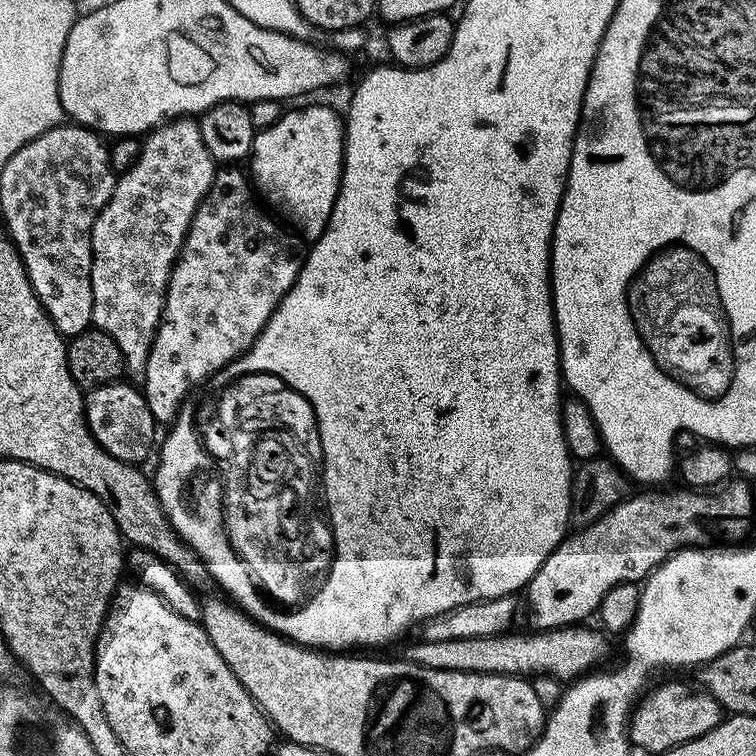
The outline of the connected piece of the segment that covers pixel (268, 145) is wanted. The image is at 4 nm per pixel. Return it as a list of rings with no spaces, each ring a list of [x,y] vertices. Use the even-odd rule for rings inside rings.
[[[312,104],[309,108],[298,109],[297,112],[285,111],[284,116],[278,118],[278,122],[274,122],[274,126],[259,129],[252,143],[250,176],[254,181],[255,191],[261,197],[264,195],[268,199],[267,207],[269,209],[277,208],[289,220],[287,223],[305,241],[314,242],[328,229],[330,214],[334,210],[334,202],[338,198],[340,176],[344,172],[345,127],[346,124],[341,113],[339,116],[334,109],[327,108],[324,104]]]

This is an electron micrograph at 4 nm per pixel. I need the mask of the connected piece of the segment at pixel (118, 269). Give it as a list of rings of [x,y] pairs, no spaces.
[[[192,118],[169,119],[143,137],[140,145],[140,157],[134,162],[134,166],[130,166],[125,172],[119,173],[111,198],[108,199],[106,206],[100,211],[94,222],[92,227],[92,289],[94,290],[92,323],[106,334],[110,334],[110,338],[114,338],[114,342],[118,342],[118,350],[122,350],[124,366],[129,377],[131,375],[136,376],[136,378],[143,377],[146,370],[146,362],[150,358],[150,350],[152,349],[152,339],[156,336],[156,327],[160,325],[160,315],[164,309],[164,295],[168,289],[168,279],[172,273],[172,267],[176,265],[176,260],[180,257],[180,251],[184,245],[190,222],[194,218],[198,206],[206,198],[217,171],[216,161],[213,160],[210,150],[206,150],[206,142],[202,142],[202,130],[199,123]]]

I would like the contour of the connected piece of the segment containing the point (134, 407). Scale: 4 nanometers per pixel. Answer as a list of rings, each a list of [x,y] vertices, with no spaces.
[[[124,383],[101,384],[99,388],[91,389],[86,396],[84,417],[88,420],[92,437],[110,454],[114,454],[114,458],[140,466],[151,452],[153,455],[158,425],[150,414],[150,406],[144,400],[143,391]]]

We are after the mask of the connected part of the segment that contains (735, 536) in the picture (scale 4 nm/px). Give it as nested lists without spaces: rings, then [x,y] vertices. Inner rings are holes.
[[[729,479],[723,487],[711,494],[704,490],[689,490],[684,486],[680,486],[677,492],[644,490],[641,491],[644,492],[641,496],[629,495],[627,500],[611,508],[602,518],[598,518],[598,522],[565,535],[528,583],[526,608],[529,608],[528,620],[532,623],[529,625],[535,631],[549,632],[552,628],[571,628],[579,625],[587,621],[584,620],[587,616],[595,617],[599,613],[602,598],[606,598],[611,588],[619,584],[635,585],[651,576],[655,568],[673,552],[679,552],[685,546],[699,545],[703,541],[700,539],[704,536],[704,528],[709,528],[714,535],[721,536],[724,539],[721,541],[743,541],[744,520],[752,516],[753,485],[747,479],[736,479]]]

